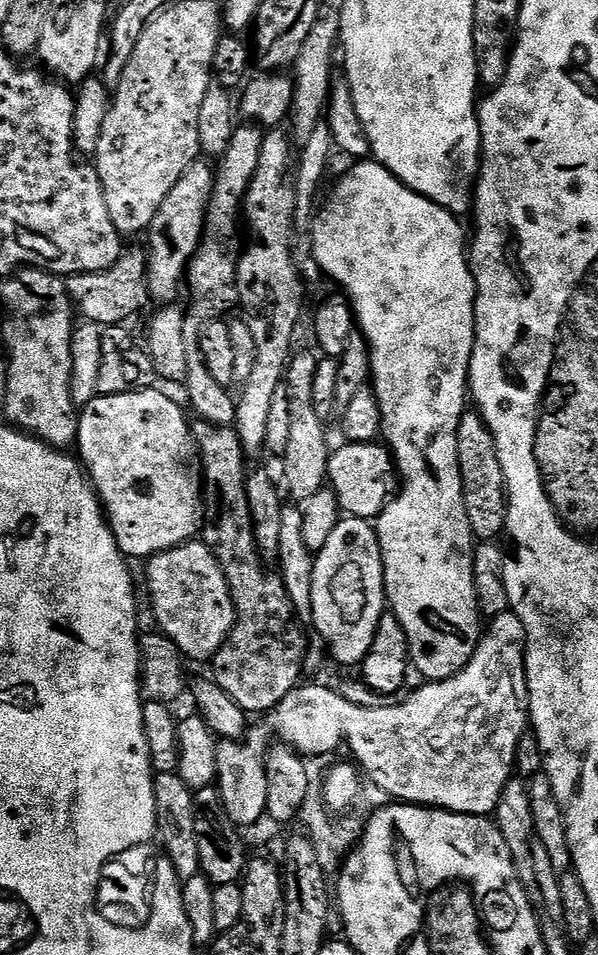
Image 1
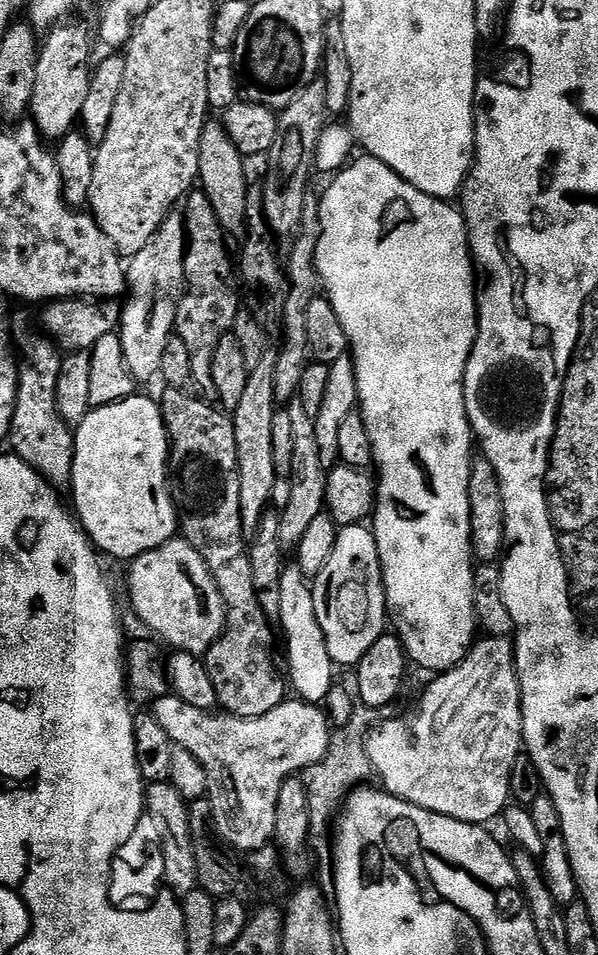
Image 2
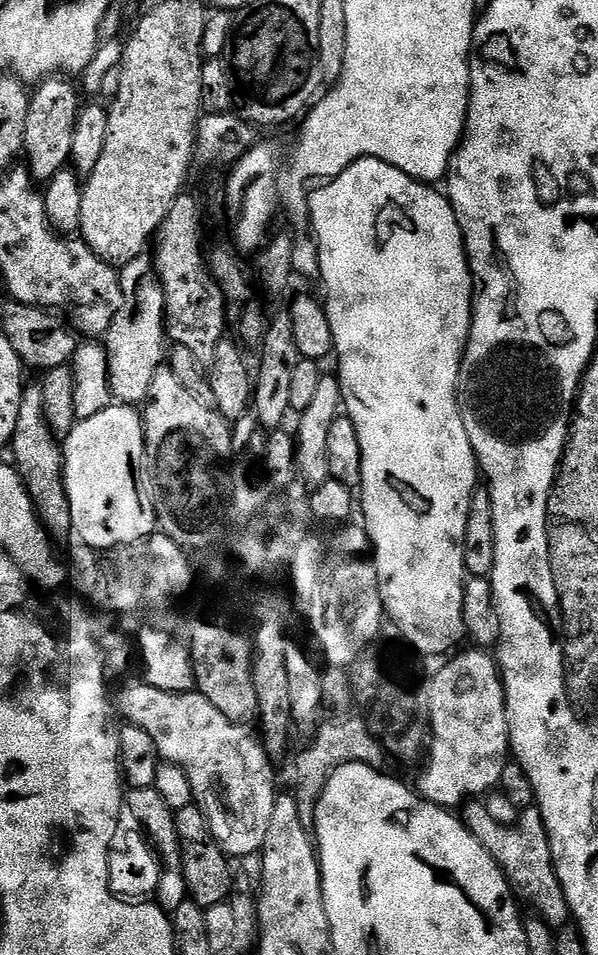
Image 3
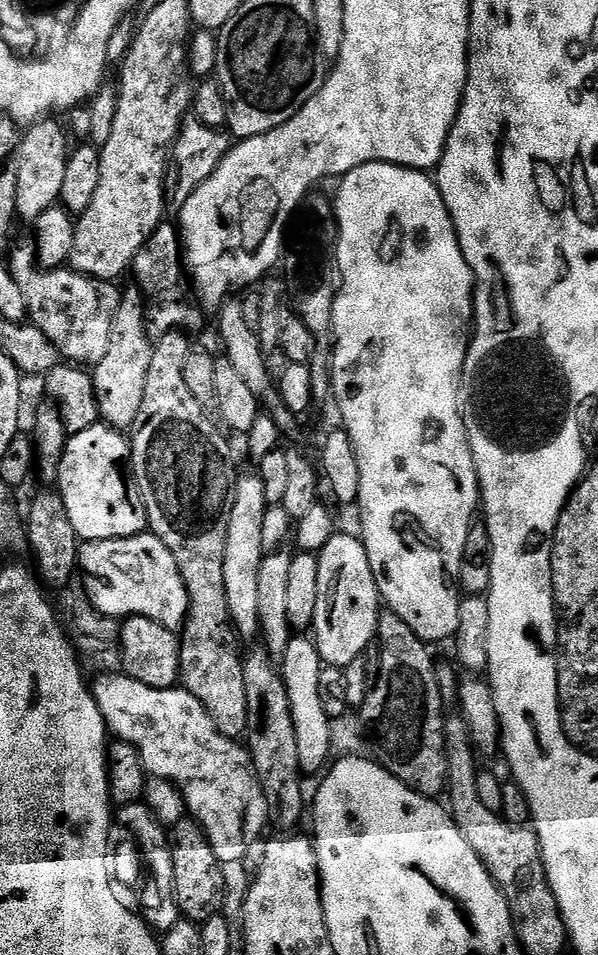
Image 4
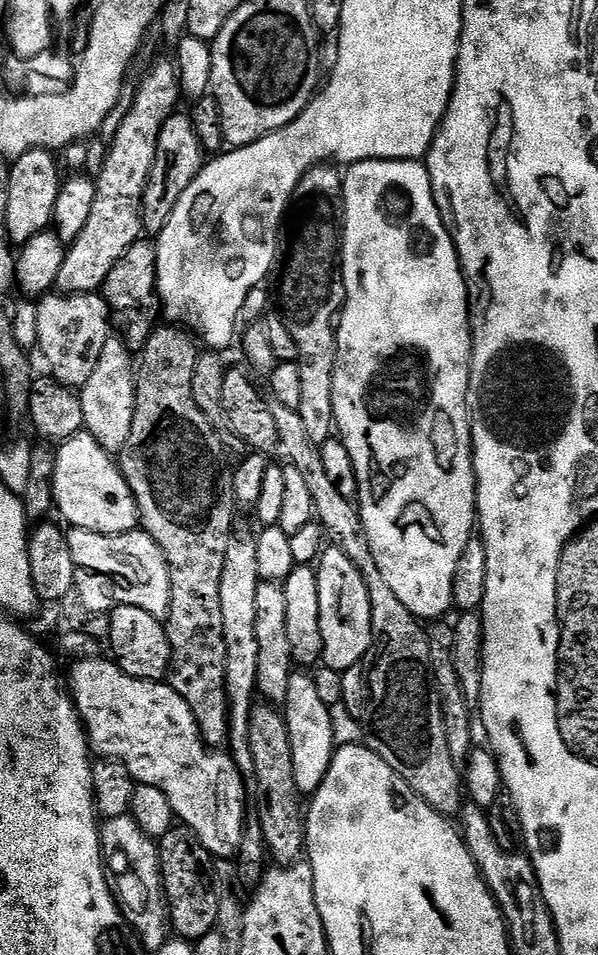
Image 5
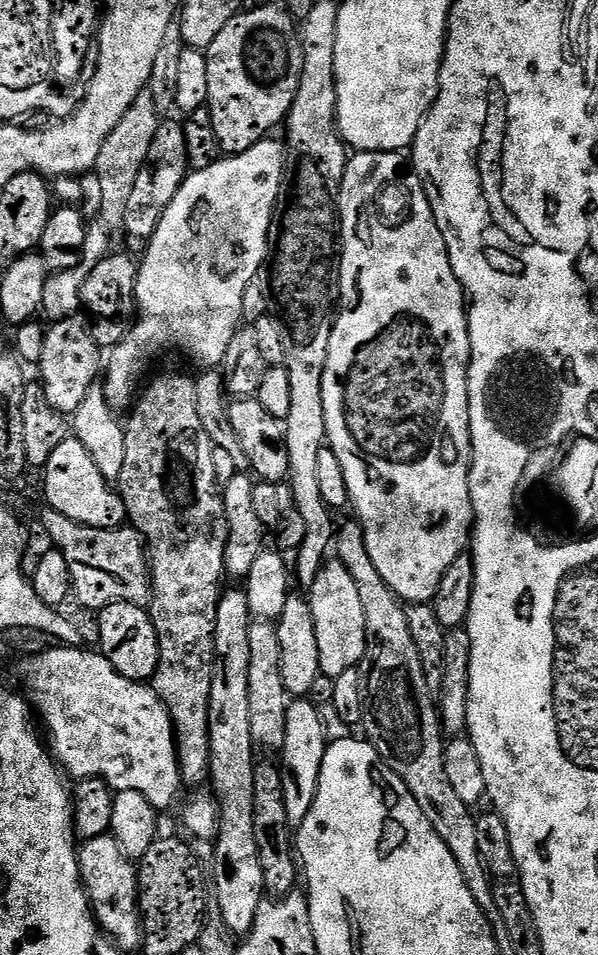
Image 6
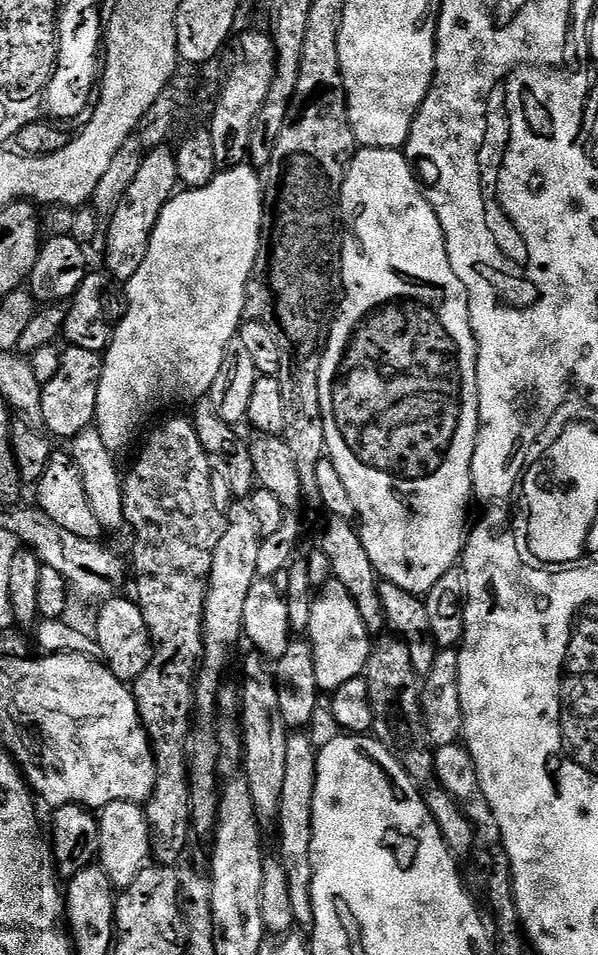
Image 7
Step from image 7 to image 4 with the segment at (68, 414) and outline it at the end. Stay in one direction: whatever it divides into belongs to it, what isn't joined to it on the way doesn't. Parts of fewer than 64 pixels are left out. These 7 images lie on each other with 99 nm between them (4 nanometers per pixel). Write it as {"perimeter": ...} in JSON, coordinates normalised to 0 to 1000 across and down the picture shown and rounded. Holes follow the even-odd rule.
{"perimeter":[[[52,250],[25,252],[23,259],[18,261],[17,267],[20,269],[10,272],[13,282],[20,284],[23,295],[30,295],[32,302],[37,303],[37,312],[43,316],[43,325],[47,326],[45,334],[57,340],[57,342],[69,348],[69,350],[87,359],[89,364],[100,370],[109,378],[119,379],[127,383],[157,383],[164,379],[171,379],[171,374],[177,372],[177,362],[184,362],[184,341],[187,340],[187,328],[197,325],[201,315],[204,313],[202,303],[194,303],[196,298],[186,293],[166,293],[156,289],[139,289],[134,285],[122,285],[119,280],[102,279],[99,281],[70,281],[67,280],[60,270],[60,257]]]}

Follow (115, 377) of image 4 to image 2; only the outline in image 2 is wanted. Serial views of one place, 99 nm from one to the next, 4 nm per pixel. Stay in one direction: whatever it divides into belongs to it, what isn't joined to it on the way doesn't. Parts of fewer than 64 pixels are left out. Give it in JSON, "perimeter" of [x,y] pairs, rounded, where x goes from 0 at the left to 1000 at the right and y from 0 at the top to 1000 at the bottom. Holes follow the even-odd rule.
{"perimeter":[[[289,220],[264,237],[264,241],[258,241],[258,245],[251,245],[251,253],[244,253],[244,258],[237,258],[237,262],[231,262],[231,266],[224,266],[212,273],[211,310],[216,311],[216,314],[206,315],[197,347],[204,358],[204,371],[211,371],[211,383],[229,396],[254,393],[259,395],[271,383],[271,370],[278,366],[278,358],[291,351],[298,320],[308,311],[308,267],[313,261],[311,232],[299,221]]]}

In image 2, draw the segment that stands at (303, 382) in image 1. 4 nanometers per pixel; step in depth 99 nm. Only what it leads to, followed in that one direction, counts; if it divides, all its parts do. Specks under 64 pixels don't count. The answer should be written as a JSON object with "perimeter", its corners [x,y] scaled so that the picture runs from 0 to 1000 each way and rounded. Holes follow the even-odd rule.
{"perimeter":[[[498,421],[483,422],[478,429],[485,434],[492,453],[492,480],[485,491],[485,521],[467,537],[468,571],[475,576],[488,576],[502,569],[505,559],[512,559],[518,547],[525,547],[525,542],[532,542],[543,535],[547,497],[532,475],[532,459],[525,459],[525,437],[512,434],[512,425]]]}

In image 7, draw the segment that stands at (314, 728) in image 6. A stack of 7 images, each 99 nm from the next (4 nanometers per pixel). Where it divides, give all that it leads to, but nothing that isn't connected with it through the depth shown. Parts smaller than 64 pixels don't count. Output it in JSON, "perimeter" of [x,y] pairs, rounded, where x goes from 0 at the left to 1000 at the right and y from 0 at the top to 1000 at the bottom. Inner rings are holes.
{"perimeter":[[[488,769],[478,781],[478,823],[468,841],[468,875],[475,882],[472,904],[483,917],[485,941],[497,969],[522,968],[522,858],[525,857],[525,827],[528,826],[530,780],[522,780],[508,769]]]}

